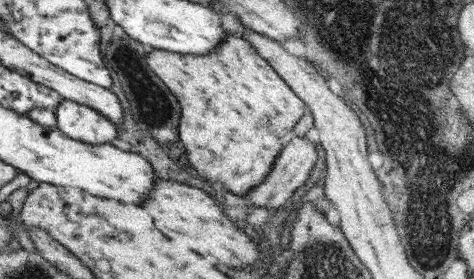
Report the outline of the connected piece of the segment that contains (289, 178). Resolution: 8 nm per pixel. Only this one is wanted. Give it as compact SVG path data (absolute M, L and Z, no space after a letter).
M292 136L287 146L281 151L280 158L276 160L267 178L258 187L252 188L246 195L243 195L250 203L250 208L253 209L254 205L281 210L283 204L287 204L287 198L291 198L293 192L311 178L313 168L315 168L317 158L319 158L316 144L317 142L311 142L304 136Z

